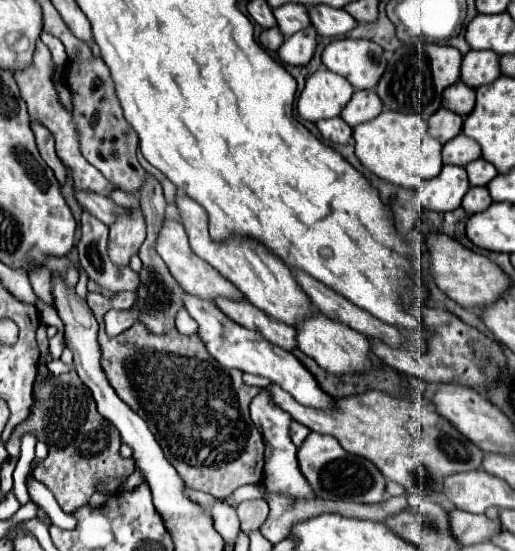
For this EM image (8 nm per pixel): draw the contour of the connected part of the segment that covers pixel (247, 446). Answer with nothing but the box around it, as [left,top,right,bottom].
[87,291,263,499]

